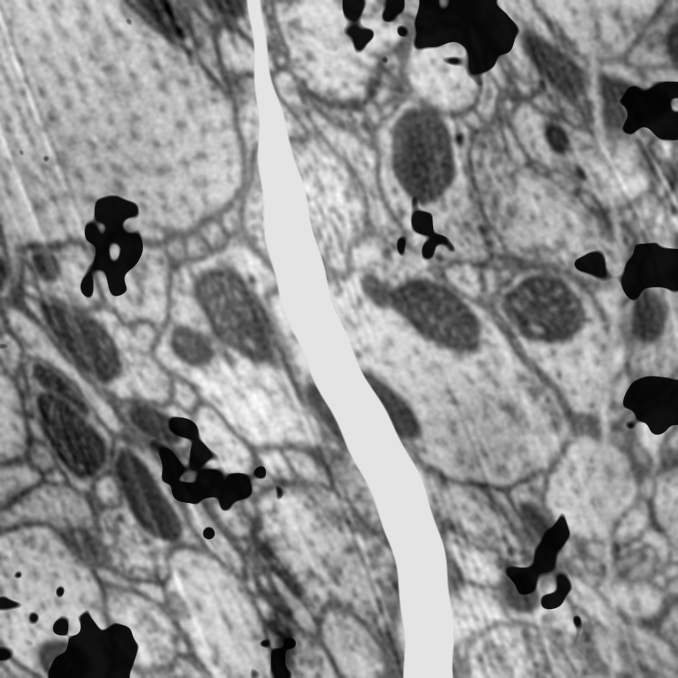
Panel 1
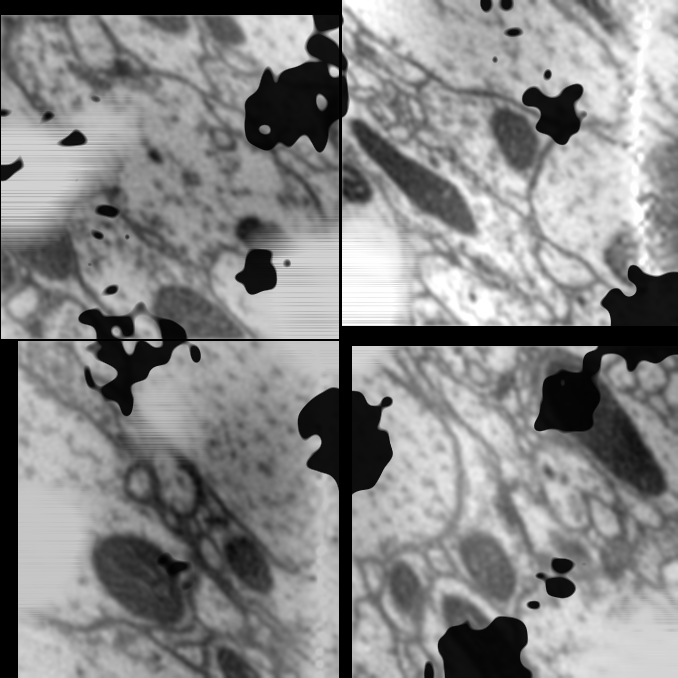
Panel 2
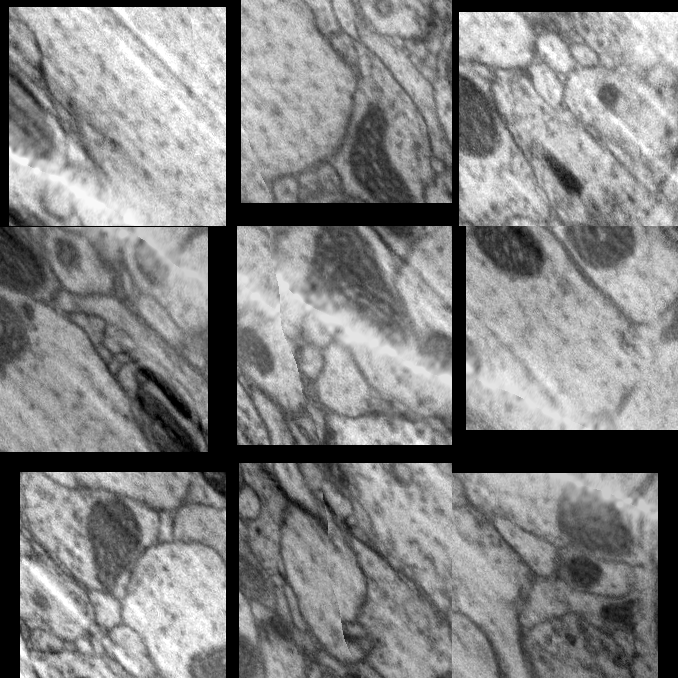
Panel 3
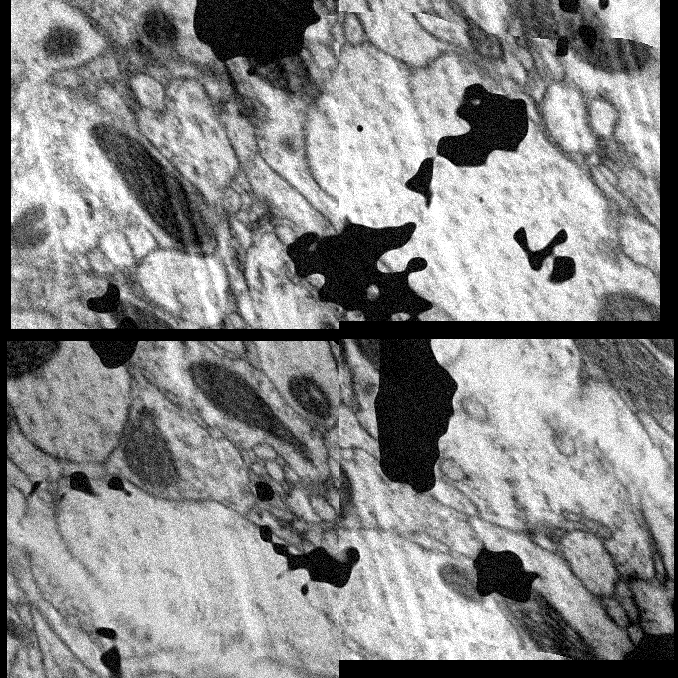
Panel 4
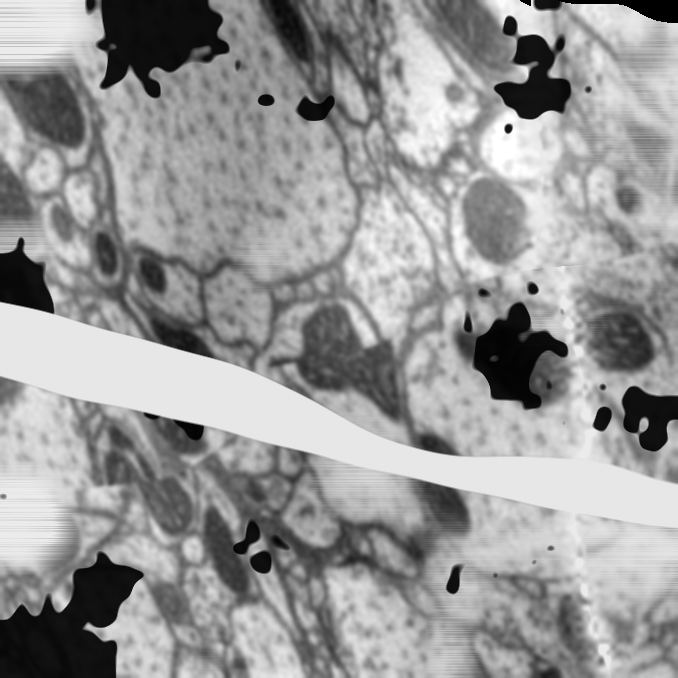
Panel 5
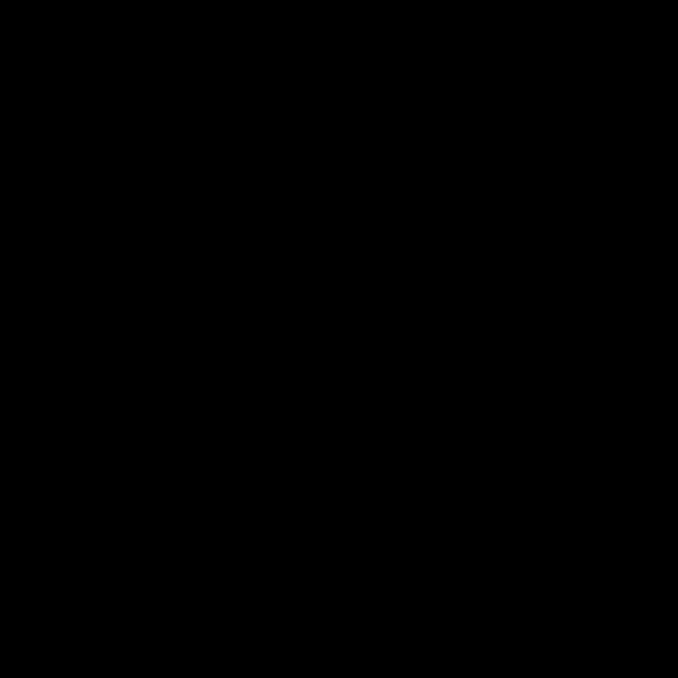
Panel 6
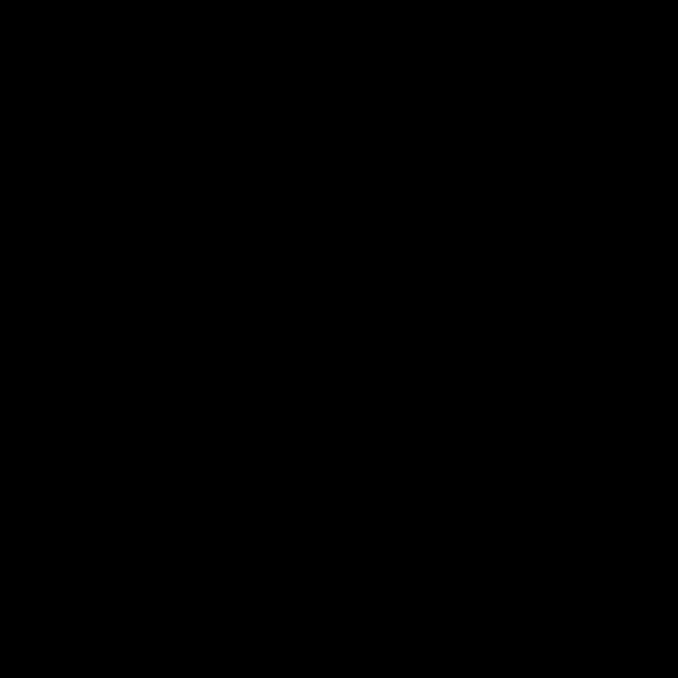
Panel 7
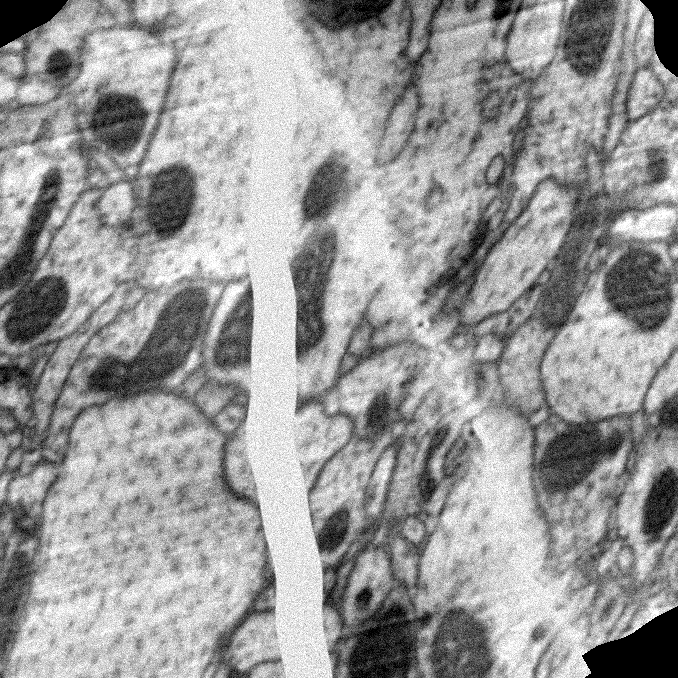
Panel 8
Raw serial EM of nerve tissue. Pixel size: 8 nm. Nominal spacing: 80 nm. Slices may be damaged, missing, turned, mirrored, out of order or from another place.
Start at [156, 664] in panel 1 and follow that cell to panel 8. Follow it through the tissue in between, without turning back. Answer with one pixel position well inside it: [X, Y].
[656, 223]

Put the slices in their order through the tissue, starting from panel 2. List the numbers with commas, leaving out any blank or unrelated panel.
2, 4, 8, 3, 5, 1

